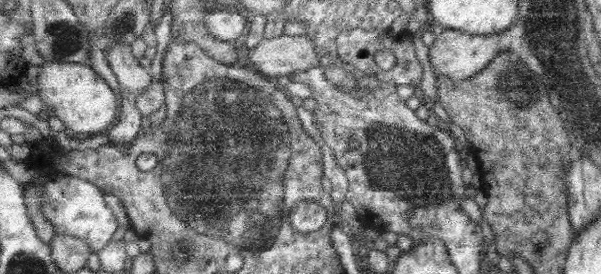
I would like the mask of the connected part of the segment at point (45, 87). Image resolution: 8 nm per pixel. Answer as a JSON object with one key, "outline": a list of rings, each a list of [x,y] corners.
{"outline":[[[46,63],[42,66],[39,76],[39,97],[50,108],[56,117],[67,127],[69,133],[87,134],[89,136],[106,133],[110,126],[116,122],[120,112],[120,96],[114,92],[114,88],[98,74],[97,70],[84,66],[84,63]]]}

